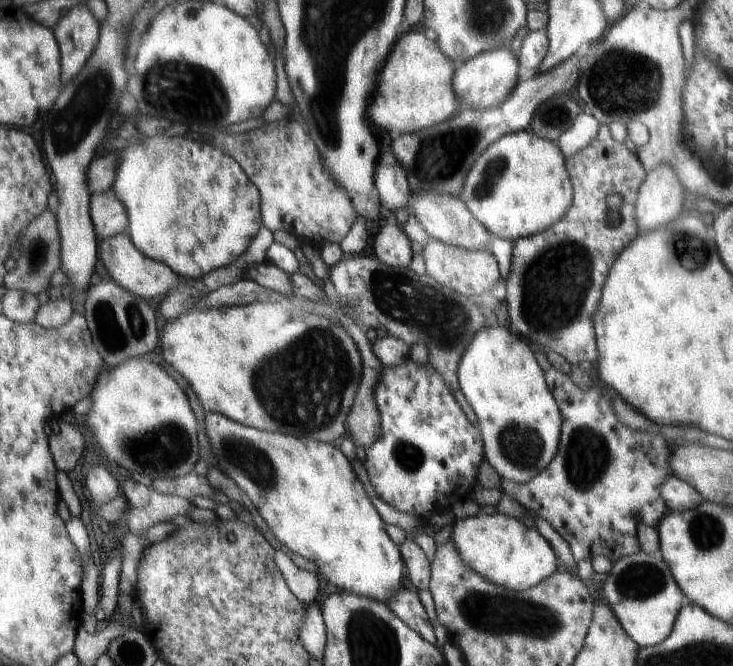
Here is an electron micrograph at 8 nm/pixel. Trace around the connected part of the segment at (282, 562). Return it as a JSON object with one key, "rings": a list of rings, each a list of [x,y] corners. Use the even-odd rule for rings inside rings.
{"rings":[[[280,550],[277,552],[277,566],[281,567],[290,590],[302,603],[311,603],[318,594],[318,576],[308,570],[296,567],[294,562]]]}

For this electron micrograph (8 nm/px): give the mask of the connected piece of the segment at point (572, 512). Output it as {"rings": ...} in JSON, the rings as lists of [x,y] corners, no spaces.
{"rings":[[[553,366],[546,371],[546,378],[558,394],[561,414],[566,414],[566,430],[561,430],[562,454],[553,458],[554,466],[546,474],[538,474],[532,481],[518,484],[503,479],[502,493],[544,518],[568,542],[576,562],[606,556],[613,563],[640,552],[638,522],[654,527],[664,516],[661,486],[673,475],[668,442],[655,433],[636,434],[620,424],[608,404],[606,390],[591,384],[584,392],[570,374],[562,374]]]}

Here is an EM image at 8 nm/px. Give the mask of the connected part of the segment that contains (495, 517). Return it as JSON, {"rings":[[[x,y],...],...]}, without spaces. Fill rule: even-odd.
{"rings":[[[482,511],[473,517],[455,519],[452,525],[450,540],[456,544],[461,558],[472,570],[496,586],[511,591],[525,591],[540,585],[558,568],[556,554],[536,530],[530,530],[521,521],[498,511],[495,514]]]}

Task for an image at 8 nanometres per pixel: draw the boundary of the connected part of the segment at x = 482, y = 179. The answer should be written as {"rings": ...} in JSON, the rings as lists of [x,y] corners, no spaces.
{"rings":[[[530,130],[507,134],[478,157],[474,170],[465,176],[460,198],[486,227],[490,236],[515,240],[543,233],[561,221],[573,201],[573,186],[564,166],[564,155],[557,143],[540,138]]]}

